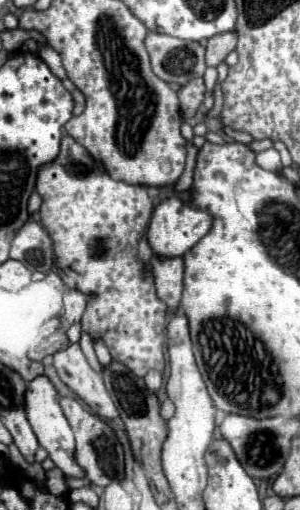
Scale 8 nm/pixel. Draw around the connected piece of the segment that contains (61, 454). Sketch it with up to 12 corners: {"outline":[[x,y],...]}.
{"outline":[[49,377],[27,383],[27,419],[53,463],[85,477]]}

